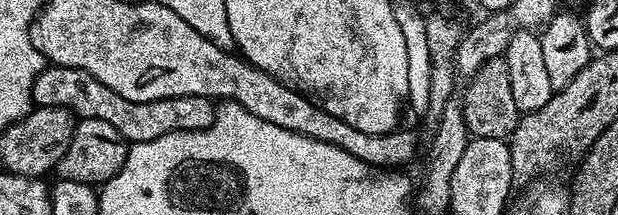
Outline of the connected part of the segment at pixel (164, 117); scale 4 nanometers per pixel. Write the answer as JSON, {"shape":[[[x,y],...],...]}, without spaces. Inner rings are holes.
{"shape":[[[44,65],[43,71],[37,76],[29,95],[30,101],[35,106],[66,106],[72,114],[79,118],[96,118],[105,120],[105,124],[113,124],[117,132],[127,139],[128,143],[148,142],[157,140],[157,136],[165,136],[169,132],[181,132],[182,130],[207,130],[209,124],[215,119],[216,103],[205,96],[177,96],[165,100],[153,100],[152,102],[134,102],[125,100],[125,96],[117,96],[113,88],[105,88],[101,80],[89,76],[89,72],[77,68],[65,68],[64,66]]]}

